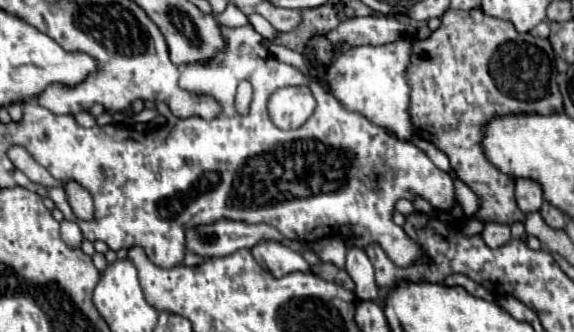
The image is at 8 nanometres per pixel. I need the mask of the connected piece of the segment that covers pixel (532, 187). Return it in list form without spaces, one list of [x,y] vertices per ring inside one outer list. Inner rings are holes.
[[[518,178],[516,180],[516,202],[518,202],[518,208],[526,214],[540,210],[542,202],[544,202],[540,184],[530,178]]]

